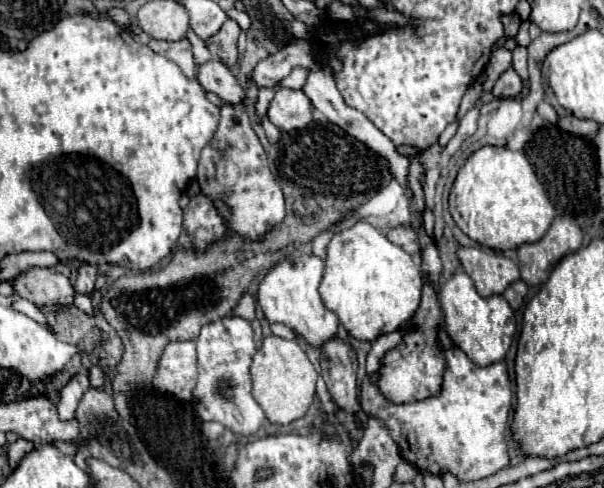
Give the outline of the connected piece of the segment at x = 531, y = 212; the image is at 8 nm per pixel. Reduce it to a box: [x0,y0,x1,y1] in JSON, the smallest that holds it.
[449,146,555,250]

